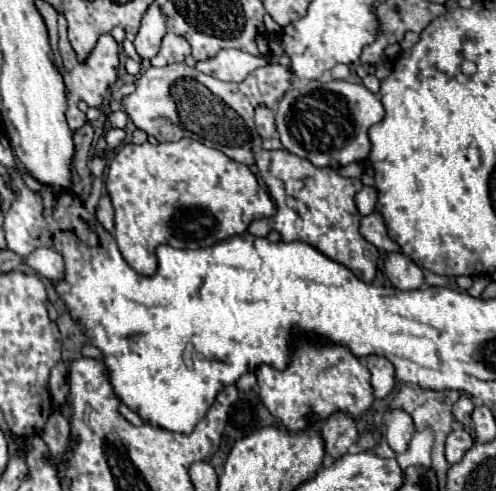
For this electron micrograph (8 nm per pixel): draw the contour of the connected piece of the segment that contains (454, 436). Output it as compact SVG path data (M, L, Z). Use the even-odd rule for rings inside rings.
M454 429L446 439L446 461L450 465L458 463L462 459L462 455L472 447L472 443L474 443L474 439L470 437L468 431Z

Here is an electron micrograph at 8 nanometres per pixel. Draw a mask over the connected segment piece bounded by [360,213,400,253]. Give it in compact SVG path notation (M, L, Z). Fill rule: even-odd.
M372 213L372 215L362 217L360 233L366 237L366 241L370 241L372 245L376 245L384 253L398 253L400 251L398 249L398 243L388 237L388 231L384 227L384 221L382 221L382 217L378 213Z

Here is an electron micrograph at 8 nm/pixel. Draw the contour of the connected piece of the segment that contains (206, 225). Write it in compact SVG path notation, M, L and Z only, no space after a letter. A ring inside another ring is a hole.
M180 139L176 143L142 143L142 145L122 145L110 161L106 175L106 189L116 211L116 229L114 239L126 263L144 277L150 277L156 263L156 247L166 243L176 249L202 249L216 245L218 241L240 235L248 229L254 219L272 217L276 205L270 195L258 185L258 179L252 175L248 165L242 165L226 157L218 149L210 149L196 139Z

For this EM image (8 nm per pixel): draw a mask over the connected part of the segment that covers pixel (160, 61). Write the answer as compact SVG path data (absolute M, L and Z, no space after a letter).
M166 33L162 37L162 47L158 51L156 57L150 59L150 65L154 67L162 67L162 65L170 65L176 61L184 61L184 57L190 55L190 45L184 37L174 35L174 33Z

